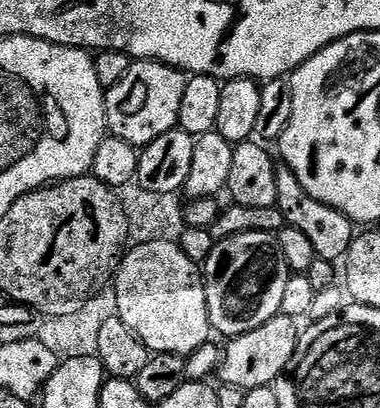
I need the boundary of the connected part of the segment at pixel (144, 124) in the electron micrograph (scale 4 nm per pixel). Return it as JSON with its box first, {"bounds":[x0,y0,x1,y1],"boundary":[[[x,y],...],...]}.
{"bounds":[105,60,186,147],"boundary":[[[134,60],[127,75],[106,92],[105,123],[108,132],[127,143],[144,147],[159,139],[159,135],[178,128],[179,103],[183,103],[186,80],[186,74],[169,65]]]}

